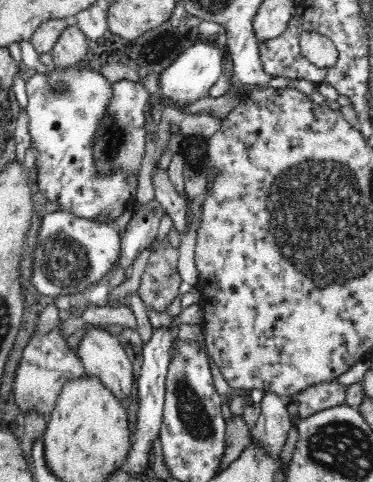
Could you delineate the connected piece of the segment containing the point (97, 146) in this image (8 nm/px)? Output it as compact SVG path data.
M119 80L111 85L111 96L104 110L102 118L98 121L95 134L92 135L92 159L95 164L96 175L112 175L114 171L123 171L123 175L137 179L142 169L142 159L146 155L146 135L144 124L148 119L148 99L149 91L142 84L134 83L130 80Z

